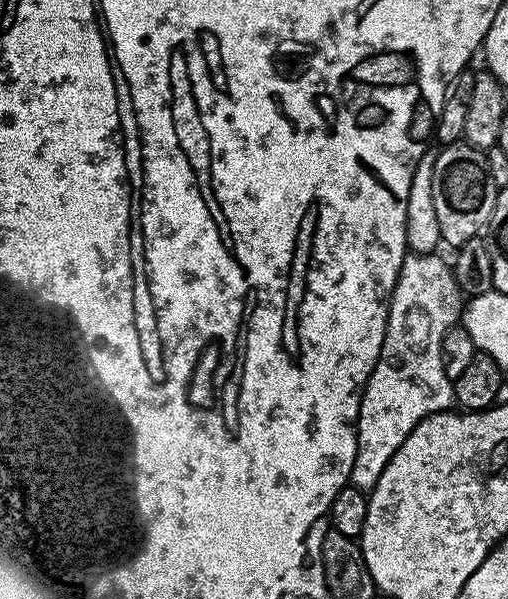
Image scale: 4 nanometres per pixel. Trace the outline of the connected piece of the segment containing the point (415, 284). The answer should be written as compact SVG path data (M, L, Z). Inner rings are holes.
M435 252L408 254L403 260L395 289L391 295L391 303L387 310L387 329L385 342L381 346L381 354L371 371L371 377L361 393L359 402L359 418L355 425L357 434L357 454L353 458L353 470L350 483L356 488L369 490L381 478L381 470L393 458L393 454L409 438L413 429L426 416L448 411L455 404L453 382L445 374L441 362L441 342L450 328L460 323L461 313L465 307L464 297L455 280L455 270Z

